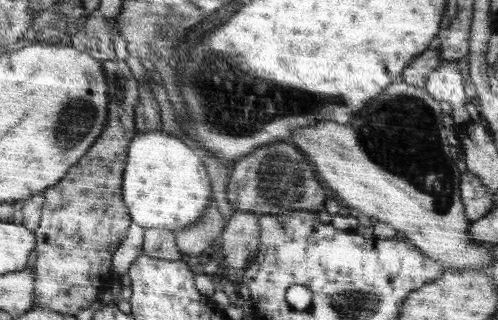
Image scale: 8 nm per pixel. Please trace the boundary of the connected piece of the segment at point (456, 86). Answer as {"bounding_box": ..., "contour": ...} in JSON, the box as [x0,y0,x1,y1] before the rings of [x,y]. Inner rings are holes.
{"bounding_box":[426,62,471,128],"contour":[[[448,62],[438,66],[426,78],[426,93],[438,101],[447,101],[453,108],[451,114],[455,128],[460,124],[471,121],[470,114],[464,105],[467,101],[465,90],[465,79],[460,74],[457,62]]]}

